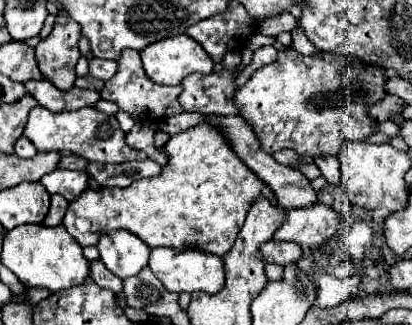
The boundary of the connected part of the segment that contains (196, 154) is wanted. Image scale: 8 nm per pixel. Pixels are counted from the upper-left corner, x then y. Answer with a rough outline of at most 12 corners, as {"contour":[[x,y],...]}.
{"contour":[[217,125],[173,135],[161,175],[89,189],[81,247],[125,229],[149,249],[225,255],[273,191]]}

